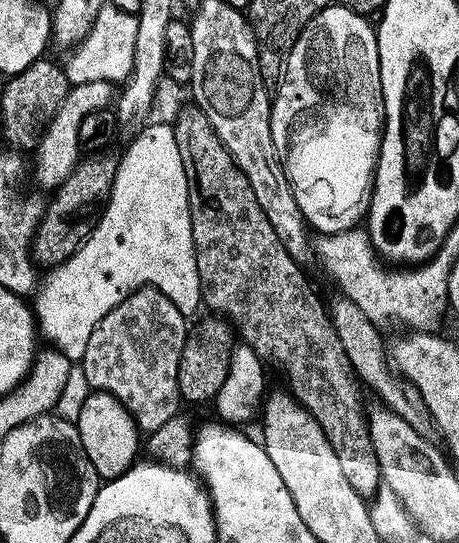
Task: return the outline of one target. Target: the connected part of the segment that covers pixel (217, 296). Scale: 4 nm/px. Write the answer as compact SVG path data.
M189 108L179 111L178 118L172 121L172 128L190 184L192 239L205 308L210 308L211 314L228 319L237 336L250 345L256 355L267 362L275 361L286 372L290 380L289 392L323 428L328 443L340 459L345 478L362 498L373 498L384 485L382 468L373 449L367 406L364 403L362 405L362 393L358 390L360 381L342 346L331 310L322 302L313 283L306 278L302 270L305 268L296 259L292 259L284 243L280 243L280 235L276 235L272 223L268 223L268 215L264 215L252 191L252 183L248 183L248 175L236 167L236 159L232 159L220 135L216 135L216 127L208 123L208 115L204 115L200 108Z

